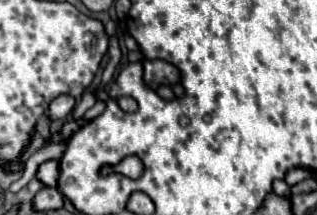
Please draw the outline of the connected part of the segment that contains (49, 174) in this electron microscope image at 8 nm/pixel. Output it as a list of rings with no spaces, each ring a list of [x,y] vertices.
[[[45,161],[45,163],[41,163],[35,177],[37,177],[41,183],[49,183],[49,187],[57,187],[59,161]]]

